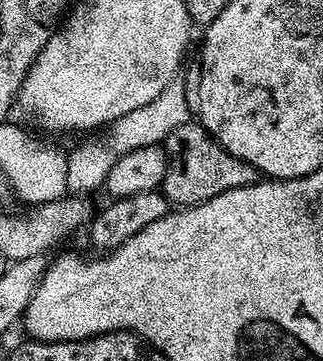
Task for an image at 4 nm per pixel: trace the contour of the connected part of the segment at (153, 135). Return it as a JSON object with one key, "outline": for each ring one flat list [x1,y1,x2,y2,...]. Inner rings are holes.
{"outline":[[173,80,150,100,150,104,142,104,142,108,134,108,134,112,126,112,126,116,118,116,103,131,101,138,92,138,81,146,76,146,72,151,67,151,68,167,66,168,66,184,69,191,76,196,88,196,91,190,100,190,106,176,110,176,110,168,126,156,126,152,134,152,134,148,150,148,159,146,165,138,174,132,174,128,182,128,182,124,190,121,190,94,184,91,180,80]]}

